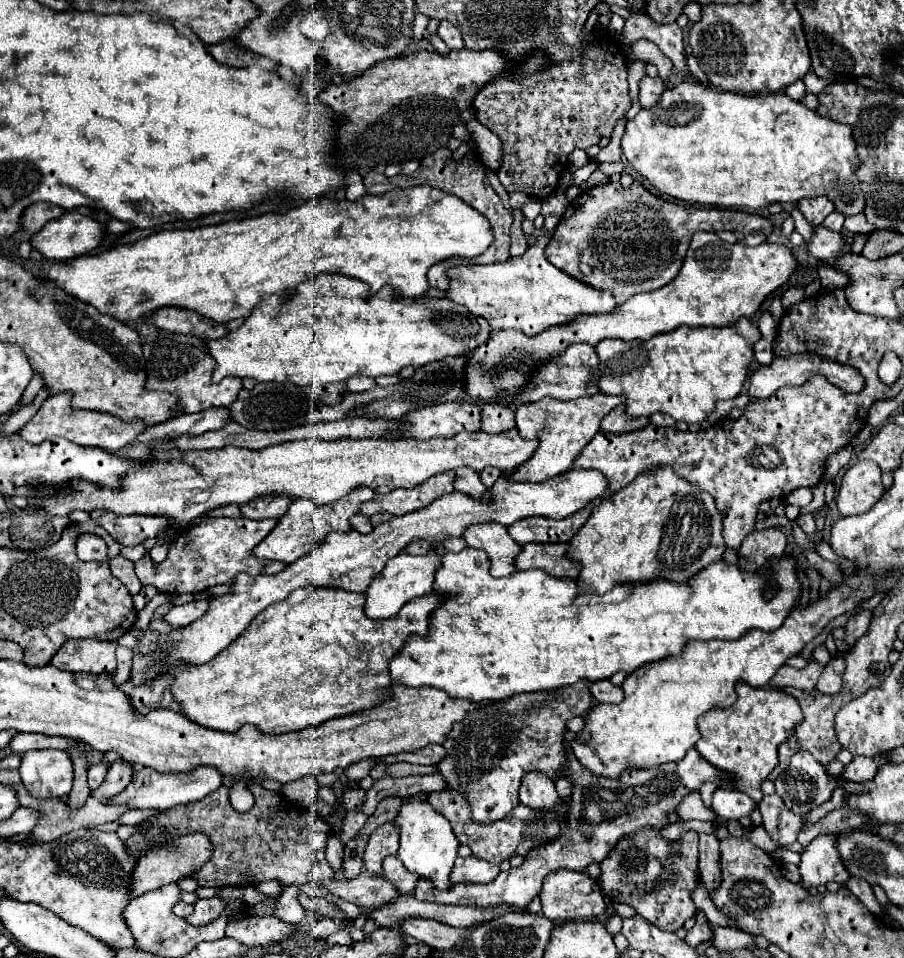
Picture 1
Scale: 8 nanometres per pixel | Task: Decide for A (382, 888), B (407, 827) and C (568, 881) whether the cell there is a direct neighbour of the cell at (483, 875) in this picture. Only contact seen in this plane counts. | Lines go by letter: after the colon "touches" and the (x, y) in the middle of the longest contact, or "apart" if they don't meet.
A: apart
B: touches (451, 870)
C: apart

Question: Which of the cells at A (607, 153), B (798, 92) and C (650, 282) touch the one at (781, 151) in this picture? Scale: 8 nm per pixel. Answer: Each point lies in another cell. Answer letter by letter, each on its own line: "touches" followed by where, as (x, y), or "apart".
A: touches (621, 140)
B: touches (791, 98)
C: touches (701, 205)

